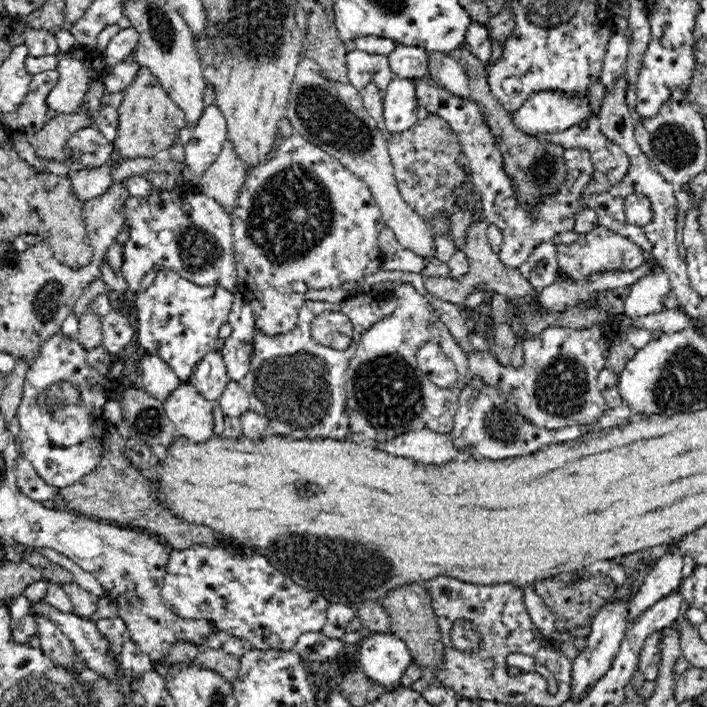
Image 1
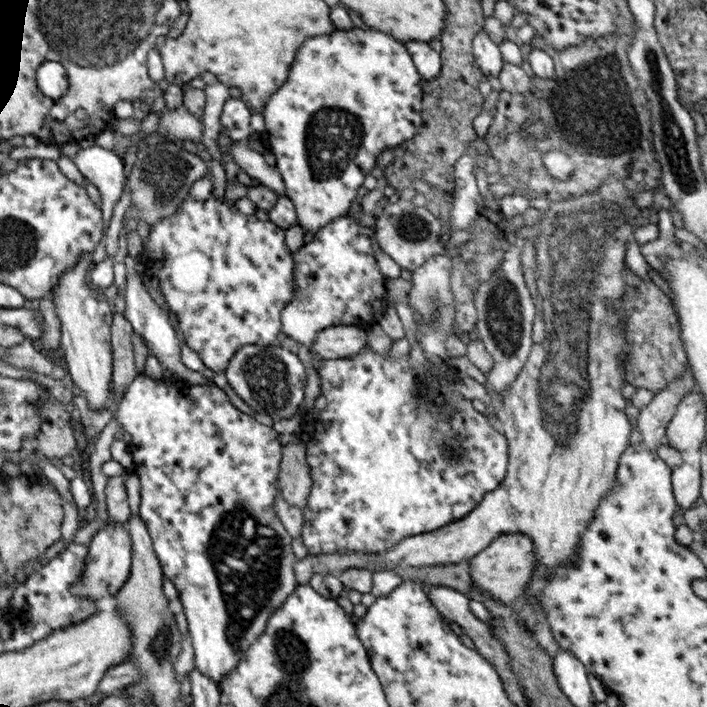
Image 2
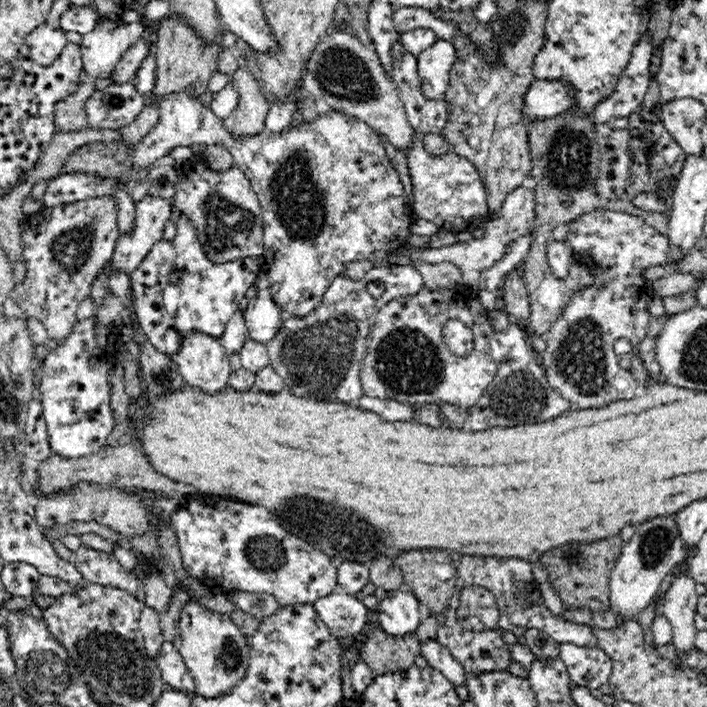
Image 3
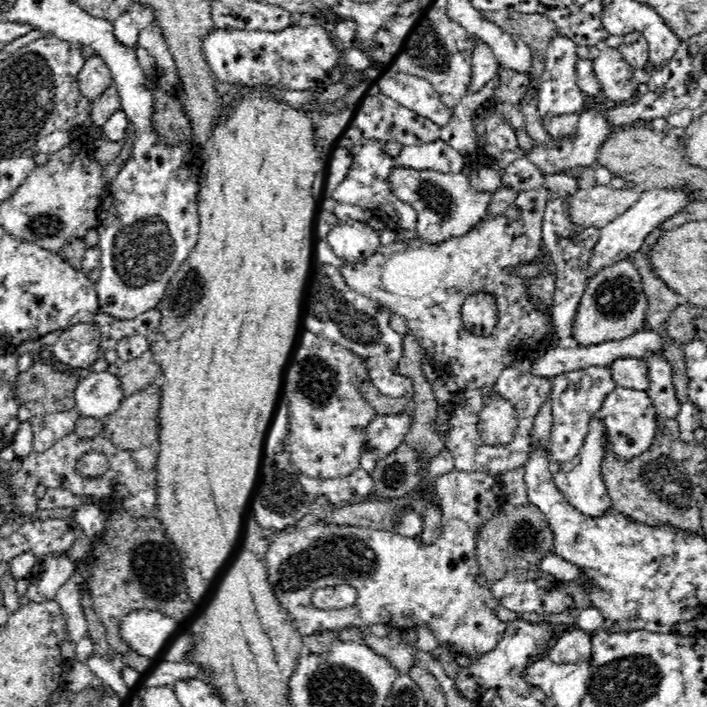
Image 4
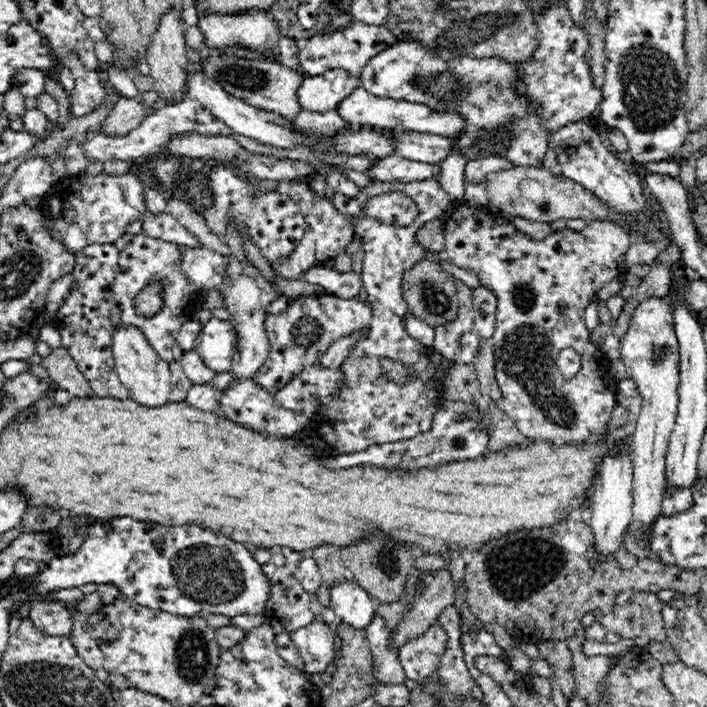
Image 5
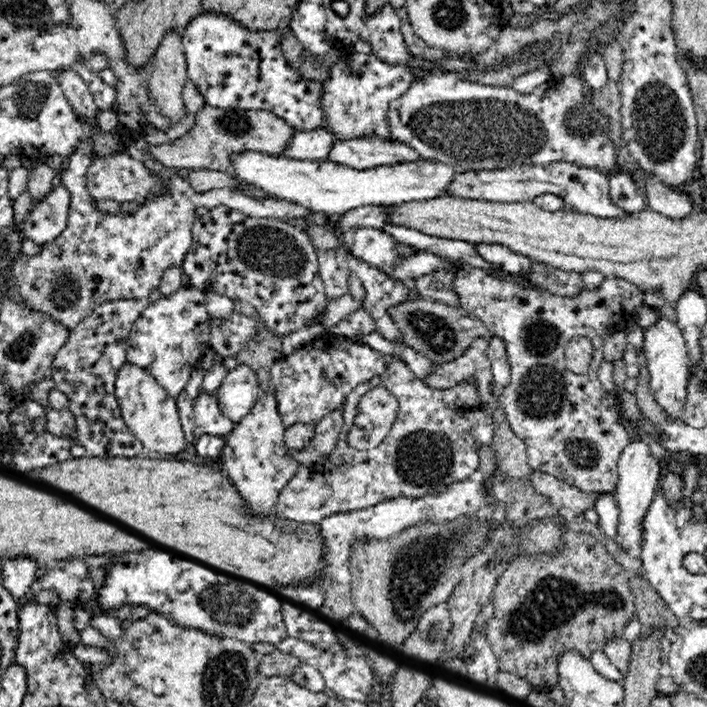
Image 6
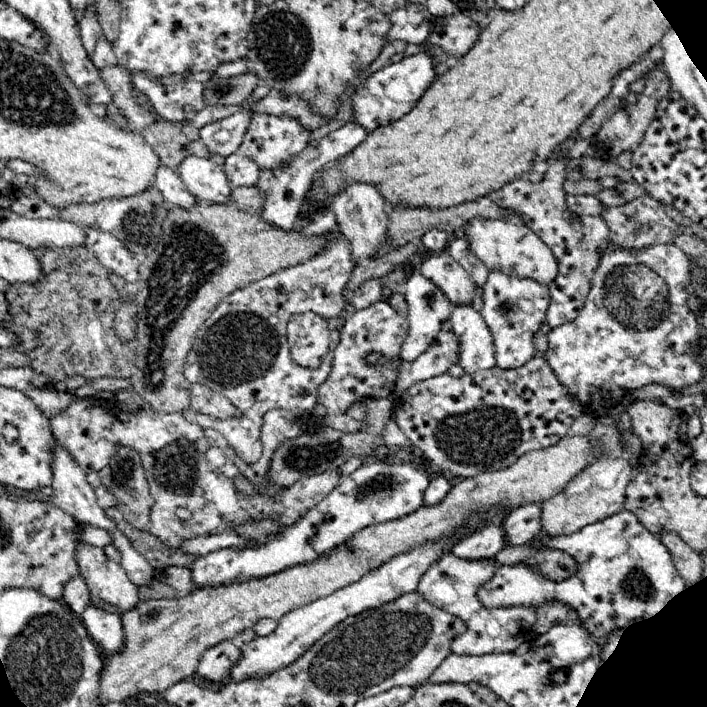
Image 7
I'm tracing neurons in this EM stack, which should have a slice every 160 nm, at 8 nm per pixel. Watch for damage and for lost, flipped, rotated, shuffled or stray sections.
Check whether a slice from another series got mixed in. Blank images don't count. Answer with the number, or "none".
2

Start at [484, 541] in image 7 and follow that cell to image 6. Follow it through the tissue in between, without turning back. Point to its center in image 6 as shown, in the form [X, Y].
[361, 154]

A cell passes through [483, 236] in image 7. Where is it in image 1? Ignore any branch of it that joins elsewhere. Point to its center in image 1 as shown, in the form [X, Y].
[192, 416]

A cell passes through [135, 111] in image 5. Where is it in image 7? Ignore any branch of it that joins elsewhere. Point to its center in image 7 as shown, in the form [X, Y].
[597, 490]

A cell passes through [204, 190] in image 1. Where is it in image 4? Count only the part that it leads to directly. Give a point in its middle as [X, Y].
[596, 207]

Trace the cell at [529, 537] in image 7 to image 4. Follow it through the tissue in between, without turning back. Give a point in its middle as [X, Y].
[628, 373]

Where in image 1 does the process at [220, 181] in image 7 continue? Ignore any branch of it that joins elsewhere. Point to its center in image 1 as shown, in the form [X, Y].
[384, 657]

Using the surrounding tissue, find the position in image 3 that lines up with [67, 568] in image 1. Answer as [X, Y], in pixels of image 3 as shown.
[82, 528]

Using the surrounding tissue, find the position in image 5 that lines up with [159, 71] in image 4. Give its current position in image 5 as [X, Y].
[34, 556]

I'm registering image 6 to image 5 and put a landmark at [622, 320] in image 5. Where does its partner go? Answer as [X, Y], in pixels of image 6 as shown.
[638, 358]

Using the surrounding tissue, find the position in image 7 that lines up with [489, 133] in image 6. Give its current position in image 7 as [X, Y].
[362, 650]

